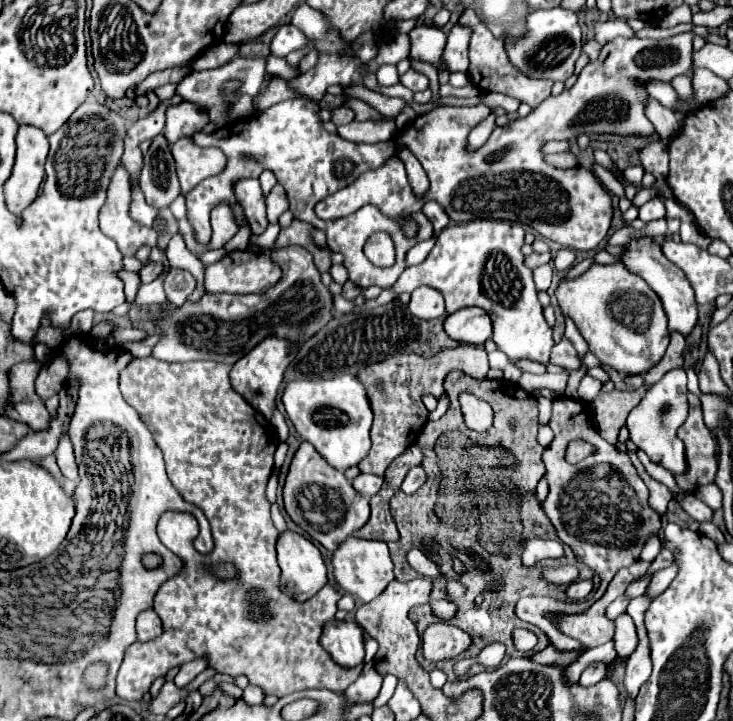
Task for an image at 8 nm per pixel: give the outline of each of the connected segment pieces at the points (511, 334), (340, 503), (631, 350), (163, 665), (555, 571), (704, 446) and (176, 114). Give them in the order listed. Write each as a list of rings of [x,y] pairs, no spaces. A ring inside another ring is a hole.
[[[476,218],[467,224],[447,226],[437,236],[437,242],[435,242],[433,250],[429,252],[429,256],[425,258],[425,262],[421,262],[417,266],[409,266],[389,290],[383,290],[379,298],[366,300],[365,304],[358,306],[354,313],[371,311],[377,306],[383,306],[387,302],[397,300],[403,292],[413,292],[417,286],[425,284],[425,286],[431,286],[443,294],[449,314],[457,312],[461,306],[481,306],[483,310],[487,310],[491,320],[493,320],[493,342],[497,344],[497,348],[501,352],[507,354],[509,360],[515,362],[515,360],[527,358],[527,360],[537,360],[537,362],[547,364],[549,352],[551,352],[555,342],[551,338],[551,328],[543,318],[543,306],[537,300],[533,270],[525,266],[525,256],[521,252],[523,238],[525,238],[525,230],[522,227],[523,225],[517,224],[517,222],[494,218]]]
[[[301,442],[291,460],[283,486],[283,504],[289,518],[329,552],[369,520],[369,500],[355,492],[343,472],[327,464],[309,442]]]
[[[593,264],[575,280],[563,280],[555,292],[559,306],[577,324],[589,350],[619,374],[637,376],[649,372],[669,346],[667,314],[659,296],[649,284],[627,270],[623,264]]]
[[[149,356],[133,360],[121,372],[123,398],[139,412],[141,420],[153,432],[153,438],[165,456],[167,476],[173,486],[181,492],[185,500],[193,502],[205,512],[215,542],[211,554],[175,552],[179,558],[183,558],[183,568],[177,576],[173,576],[173,580],[163,582],[153,600],[153,610],[163,622],[163,634],[149,642],[135,642],[125,652],[121,670],[117,674],[117,696],[121,700],[141,700],[155,678],[199,656],[207,656],[209,666],[217,672],[231,676],[245,674],[249,682],[261,686],[265,694],[275,694],[279,698],[307,688],[345,692],[349,684],[359,678],[361,672],[359,666],[341,668],[319,644],[323,624],[329,620],[329,616],[337,612],[337,600],[341,598],[341,592],[337,592],[337,588],[333,586],[325,586],[311,600],[299,604],[279,590],[281,570],[275,558],[279,532],[271,522],[269,502],[265,498],[267,480],[273,470],[277,432],[263,414],[257,414],[243,400],[243,396],[239,396],[231,388],[229,370],[231,366],[219,362],[197,360],[167,364]],[[217,562],[233,562],[241,570],[239,580],[215,580],[207,572],[207,564]]]
[[[539,566],[541,568],[541,572],[543,577],[547,582],[551,582],[551,584],[571,584],[571,582],[575,582],[577,580],[577,576],[579,576],[579,570],[577,570],[577,566]]]
[[[689,392],[689,418],[679,430],[679,438],[687,446],[687,460],[689,472],[677,476],[677,484],[687,490],[695,492],[699,486],[715,482],[715,442],[709,434],[709,428],[703,424],[703,410],[699,398]]]
[[[183,102],[179,106],[167,108],[167,124],[165,124],[165,138],[169,144],[177,142],[183,136],[193,136],[209,122],[207,116],[197,112],[197,106],[191,102]]]

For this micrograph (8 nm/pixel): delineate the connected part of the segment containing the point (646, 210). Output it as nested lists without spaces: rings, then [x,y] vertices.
[[[661,196],[651,198],[649,202],[645,202],[639,208],[639,220],[649,222],[649,220],[657,220],[657,218],[665,218],[665,204],[663,204]]]

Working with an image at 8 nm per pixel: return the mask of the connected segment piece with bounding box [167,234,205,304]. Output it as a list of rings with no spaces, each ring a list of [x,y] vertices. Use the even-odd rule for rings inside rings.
[[[173,234],[171,236],[169,246],[167,246],[167,260],[169,260],[169,266],[171,268],[187,270],[197,280],[197,286],[195,286],[193,294],[187,296],[187,302],[191,302],[191,304],[197,302],[205,294],[205,288],[203,288],[203,272],[205,272],[205,266],[203,266],[203,262],[199,258],[193,258],[189,254],[189,250],[185,248],[185,242],[183,242],[181,234]]]

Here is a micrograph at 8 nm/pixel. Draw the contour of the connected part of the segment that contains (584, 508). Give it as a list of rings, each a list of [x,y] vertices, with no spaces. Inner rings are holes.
[[[555,398],[549,426],[555,438],[543,452],[543,462],[547,468],[545,478],[549,482],[549,496],[543,504],[543,510],[549,516],[551,524],[555,526],[557,536],[567,546],[571,546],[571,550],[581,562],[597,570],[603,582],[597,594],[585,602],[561,602],[555,598],[521,598],[517,604],[517,616],[541,628],[557,650],[575,650],[579,648],[579,642],[557,632],[557,628],[547,620],[547,612],[559,610],[559,612],[573,614],[573,612],[587,610],[595,600],[603,596],[615,572],[639,560],[639,552],[647,536],[661,528],[661,518],[649,508],[647,504],[649,490],[645,482],[637,476],[631,460],[625,454],[617,452],[615,446],[611,446],[599,436],[599,432],[593,428],[589,420],[589,412],[585,410],[583,402],[579,400],[575,402],[571,398]],[[579,436],[591,436],[591,444],[595,446],[595,452],[579,464],[569,464],[565,460],[565,448],[569,446],[569,442],[577,440]]]

